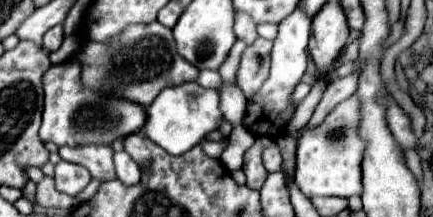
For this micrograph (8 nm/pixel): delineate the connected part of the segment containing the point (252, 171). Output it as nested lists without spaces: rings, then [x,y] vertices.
[[[257,137],[255,143],[253,143],[253,147],[245,151],[243,173],[247,175],[247,187],[249,187],[249,189],[261,189],[263,183],[265,183],[265,179],[267,179],[267,175],[269,175],[269,173],[265,171],[263,163],[261,163],[261,151],[263,151],[265,147],[269,147],[269,145],[273,145],[273,139],[269,139],[269,137],[267,137],[267,139]]]

